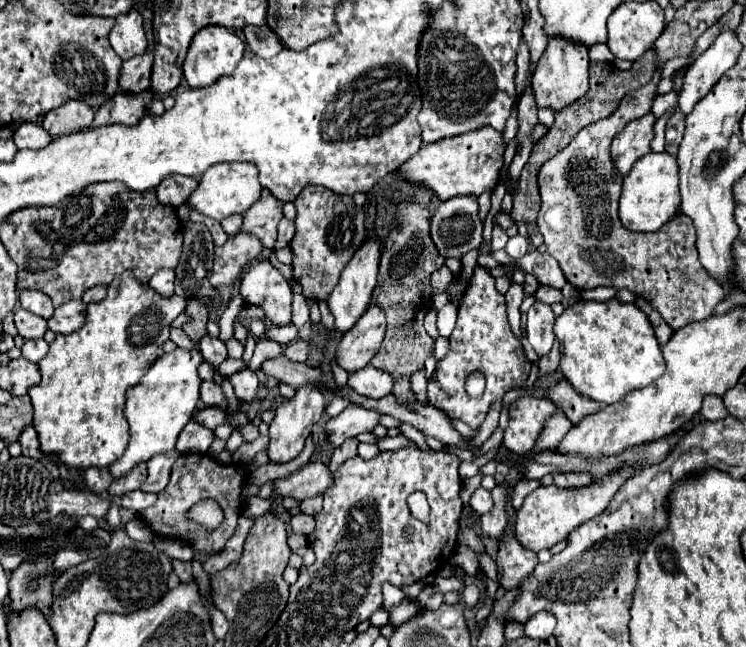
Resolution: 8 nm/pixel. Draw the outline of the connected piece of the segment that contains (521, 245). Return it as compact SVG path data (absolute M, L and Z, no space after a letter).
M515 236L515 238L509 238L507 246L505 246L505 252L513 258L513 260L521 260L527 252L527 240L523 236Z

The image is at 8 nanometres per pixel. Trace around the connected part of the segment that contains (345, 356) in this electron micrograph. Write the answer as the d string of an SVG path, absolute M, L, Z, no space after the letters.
M369 306L363 318L343 334L337 346L337 364L347 372L353 374L367 366L377 354L385 334L385 314L377 310L377 306Z

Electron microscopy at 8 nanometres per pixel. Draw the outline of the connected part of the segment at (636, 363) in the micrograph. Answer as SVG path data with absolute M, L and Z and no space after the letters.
M617 298L605 302L579 300L555 320L555 336L561 342L561 372L573 388L599 402L621 402L629 392L655 382L665 372L665 360L653 326L635 304Z

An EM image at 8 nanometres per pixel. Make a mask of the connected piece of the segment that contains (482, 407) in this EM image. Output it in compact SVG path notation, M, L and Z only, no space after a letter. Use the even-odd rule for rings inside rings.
M477 266L473 278L469 280L463 304L459 306L457 326L449 340L451 352L441 362L437 362L437 370L429 380L429 404L449 414L451 418L463 420L473 430L478 430L489 408L509 390L523 386L531 372L531 364L523 352L523 346L511 332L505 310L505 296L497 292L495 278L491 278L483 266ZM473 372L481 372L487 382L485 392L479 398L469 396L465 390L467 376Z

